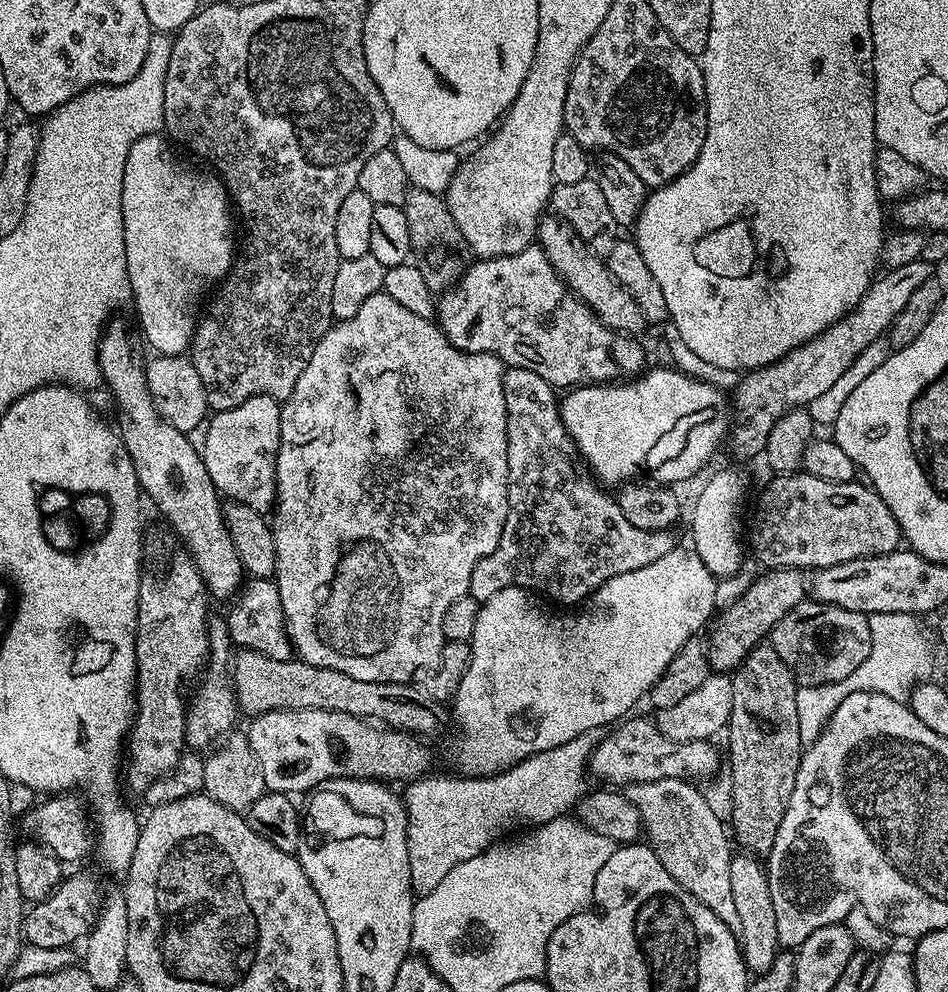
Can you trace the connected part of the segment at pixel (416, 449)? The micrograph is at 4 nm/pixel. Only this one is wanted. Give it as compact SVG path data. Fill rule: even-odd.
M383 290L375 292L370 298L366 298L366 302L362 302L362 306L358 310L358 314L354 314L354 318L333 323L314 346L314 354L310 354L310 362L306 362L306 370L302 370L294 390L288 395L288 399L283 401L280 409L280 449L276 455L276 502L274 511L270 516L274 550L276 551L274 579L278 586L278 594L282 600L284 624L288 627L288 636L292 639L295 655L303 660L305 664L318 666L319 668L329 668L330 670L342 670L342 674L350 674L350 678L358 678L362 682L403 685L404 680L410 679L419 668L424 668L427 664L435 665L439 661L441 651L446 643L440 622L442 614L450 602L469 595L471 588L468 587L472 584L472 572L474 576L480 561L489 555L490 546L495 546L500 541L504 515L508 511L505 371L506 365L504 361L499 360L491 352L470 352L456 347L455 344L452 344L444 337L439 323L414 314L414 310L408 310L401 303L394 302L394 298L390 298L390 294L386 294Z

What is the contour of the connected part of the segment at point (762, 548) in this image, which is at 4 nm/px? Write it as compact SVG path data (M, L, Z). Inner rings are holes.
M797 470L791 474L776 474L771 478L773 480L761 490L760 497L756 500L756 517L752 520L752 548L756 551L757 558L765 564L763 566L765 569L799 568L801 570L814 570L834 566L838 562L850 562L854 558L862 558L863 556L883 556L884 553L895 552L901 547L900 527L894 518L894 514L890 514L886 502L882 502L880 495L867 483L858 484L859 482L853 481L827 480L826 478L812 476L805 470Z

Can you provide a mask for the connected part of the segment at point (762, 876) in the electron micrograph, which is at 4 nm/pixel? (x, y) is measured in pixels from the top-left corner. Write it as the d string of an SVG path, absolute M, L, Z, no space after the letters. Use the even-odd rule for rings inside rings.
M751 854L733 855L730 862L730 890L738 910L740 953L749 973L759 974L774 966L782 951L778 938L778 917L774 915L774 898L770 898L770 882L765 865Z

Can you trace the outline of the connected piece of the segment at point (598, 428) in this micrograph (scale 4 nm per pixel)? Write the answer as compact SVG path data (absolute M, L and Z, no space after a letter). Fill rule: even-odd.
M649 367L643 374L629 379L627 382L601 382L577 386L567 393L568 396L559 401L560 423L571 443L576 444L584 460L608 484L623 485L631 481L632 468L644 468L653 472L656 464L664 464L664 476L679 485L688 480L708 458L715 454L716 447L725 439L728 424L723 418L716 416L712 408L700 408L696 412L696 404L716 404L720 400L720 392L716 384L689 376L687 372L672 368Z

